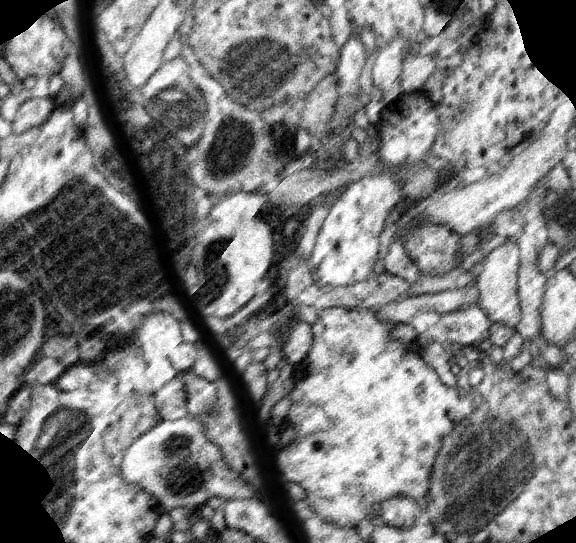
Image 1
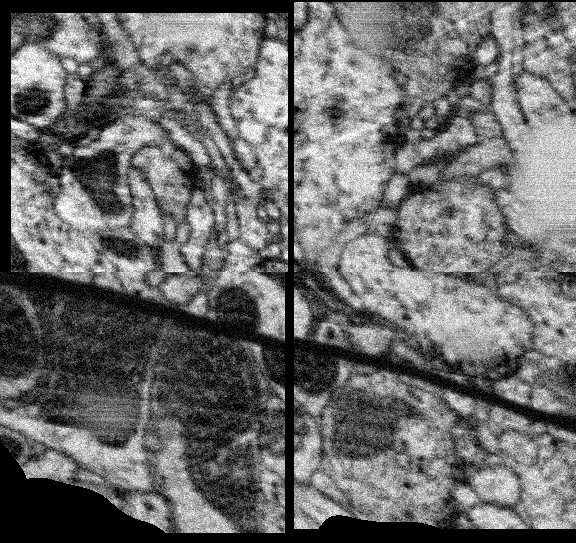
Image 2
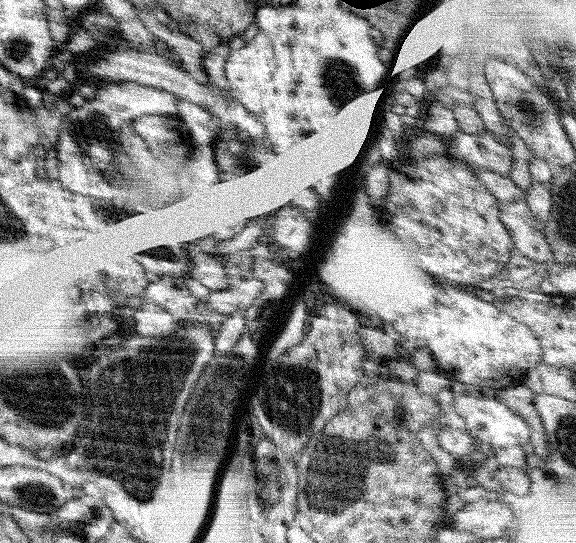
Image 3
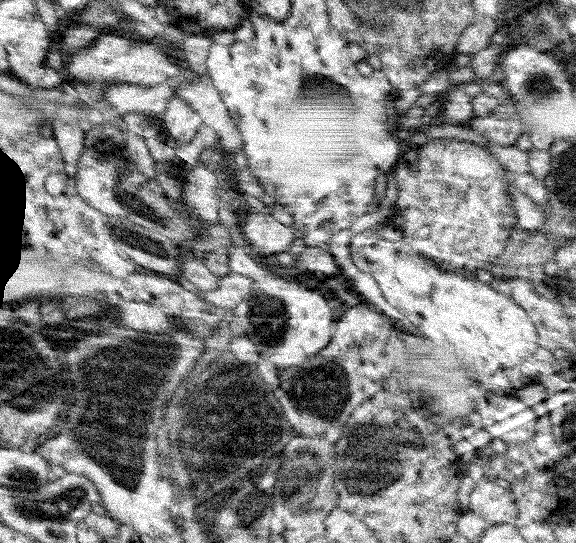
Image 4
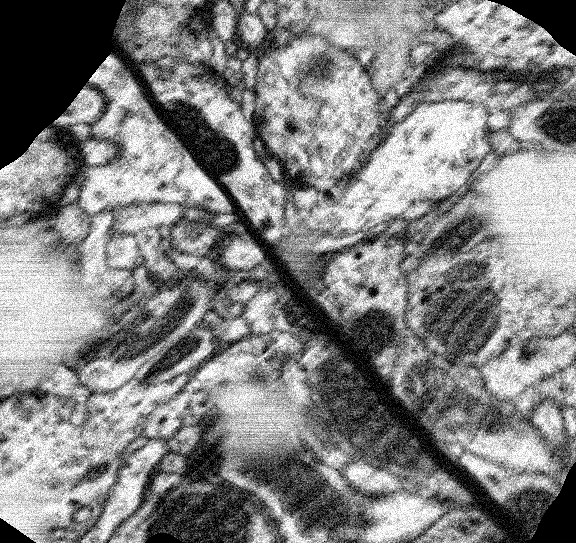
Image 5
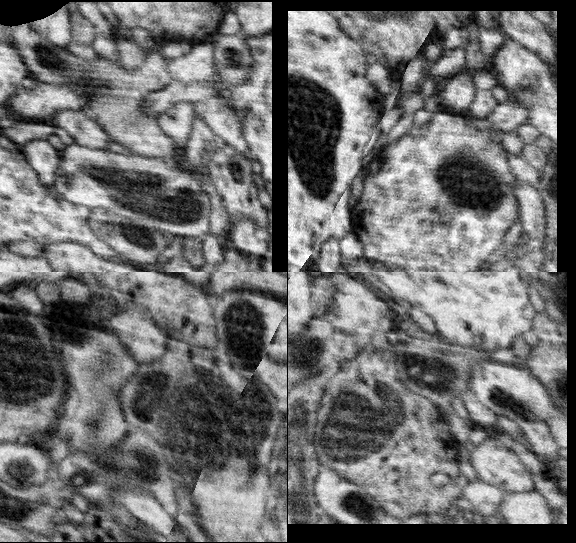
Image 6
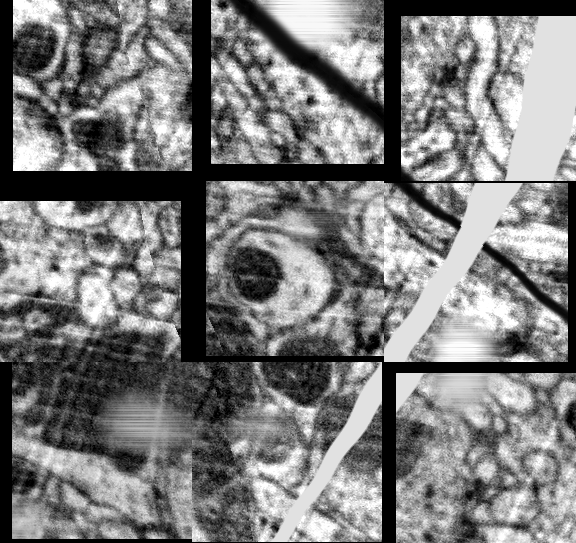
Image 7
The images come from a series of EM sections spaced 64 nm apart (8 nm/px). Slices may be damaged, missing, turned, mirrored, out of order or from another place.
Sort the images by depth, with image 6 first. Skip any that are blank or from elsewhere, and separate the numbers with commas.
6, 5, 4, 3, 2, 7, 1

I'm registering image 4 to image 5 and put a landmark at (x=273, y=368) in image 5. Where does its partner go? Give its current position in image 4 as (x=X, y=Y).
(x=205, y=331)

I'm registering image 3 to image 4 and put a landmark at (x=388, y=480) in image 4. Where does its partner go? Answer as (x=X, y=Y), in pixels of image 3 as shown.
(x=349, y=498)

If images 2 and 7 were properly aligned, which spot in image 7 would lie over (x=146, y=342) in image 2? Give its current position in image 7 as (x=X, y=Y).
(x=155, y=368)

